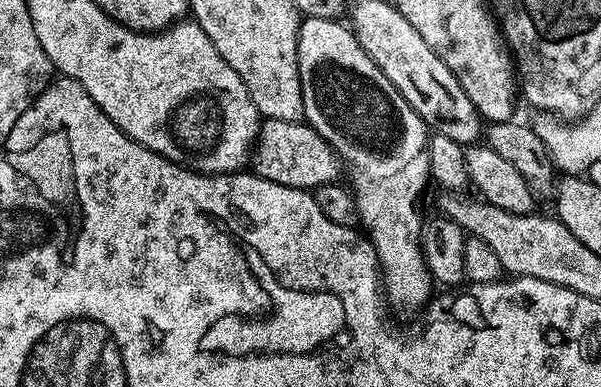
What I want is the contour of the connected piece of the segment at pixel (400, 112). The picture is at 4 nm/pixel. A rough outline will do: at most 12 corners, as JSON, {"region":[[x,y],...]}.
{"region":[[337,18],[302,19],[305,120],[349,172],[383,292],[435,292],[429,125]]}

